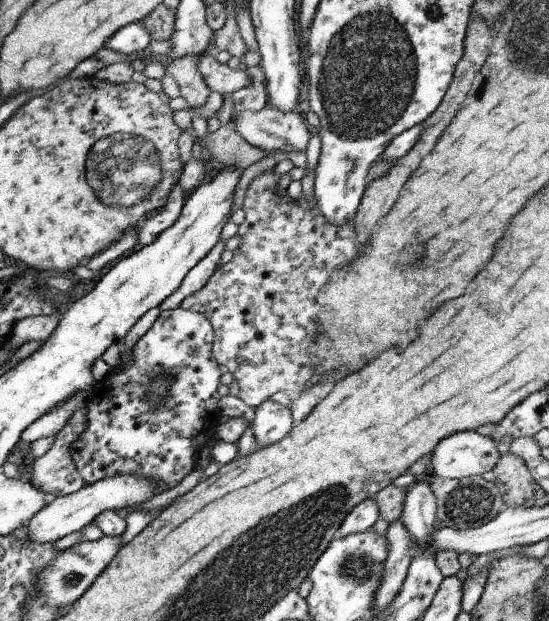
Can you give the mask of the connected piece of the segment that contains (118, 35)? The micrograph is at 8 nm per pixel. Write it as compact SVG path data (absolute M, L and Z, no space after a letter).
M143 20L133 22L119 28L117 32L111 34L103 47L113 50L117 54L129 55L132 52L140 52L147 50L151 36L145 30Z

